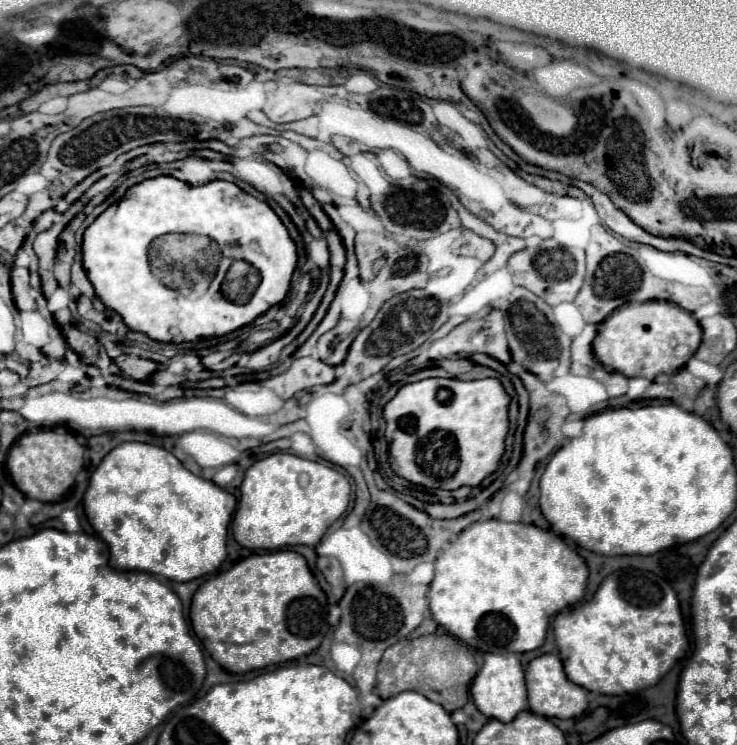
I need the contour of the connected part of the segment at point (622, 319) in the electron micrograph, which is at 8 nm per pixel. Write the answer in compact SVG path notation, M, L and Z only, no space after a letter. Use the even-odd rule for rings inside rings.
M665 300L653 302L629 302L619 306L605 322L599 324L599 332L593 340L595 358L623 376L643 376L647 380L655 380L659 374L675 374L681 370L687 360L695 354L701 344L703 330L691 312L681 306ZM677 346L687 348L687 356L679 358L675 354Z

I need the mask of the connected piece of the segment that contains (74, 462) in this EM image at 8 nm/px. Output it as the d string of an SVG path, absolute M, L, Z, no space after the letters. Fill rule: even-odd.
M67 428L27 432L11 446L7 456L7 470L15 486L27 498L39 502L59 502L61 496L73 486L75 476L83 468L83 454L85 448L77 442L77 438Z

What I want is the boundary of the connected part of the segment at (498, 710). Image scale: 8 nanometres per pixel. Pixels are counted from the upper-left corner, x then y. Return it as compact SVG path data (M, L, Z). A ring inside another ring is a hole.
M485 654L483 668L471 684L471 696L479 712L487 718L497 718L501 722L511 722L521 710L529 708L525 694L525 672L515 654Z

